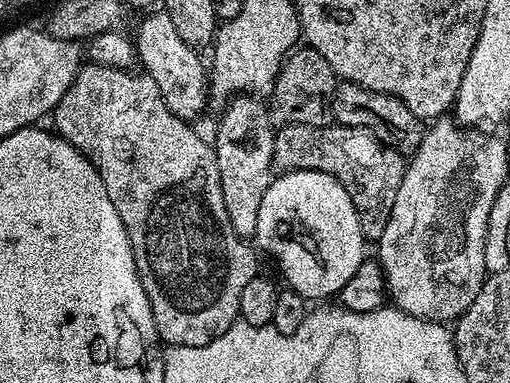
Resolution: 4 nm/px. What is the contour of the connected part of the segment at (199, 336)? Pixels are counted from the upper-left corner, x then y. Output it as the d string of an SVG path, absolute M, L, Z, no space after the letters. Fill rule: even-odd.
M87 63L79 70L79 74L73 79L69 91L61 95L53 110L55 117L54 132L71 144L81 155L93 163L93 167L101 175L101 183L105 183L105 191L109 191L109 199L113 207L117 207L117 215L121 215L121 223L125 223L125 231L129 235L129 243L133 247L133 259L137 263L137 275L141 279L141 287L145 287L145 295L149 299L149 307L153 311L153 323L159 333L159 340L164 346L180 345L181 347L201 347L213 339L217 339L223 332L234 325L239 316L239 304L241 303L241 291L249 279L257 276L255 269L256 250L250 249L248 242L233 231L233 223L229 223L229 214L225 211L225 195L221 195L221 175L217 171L217 159L215 150L207 145L191 130L192 126L173 115L169 107L161 99L161 91L157 83L148 77L146 72L135 73L131 69L118 69L117 67L105 67L98 63Z

